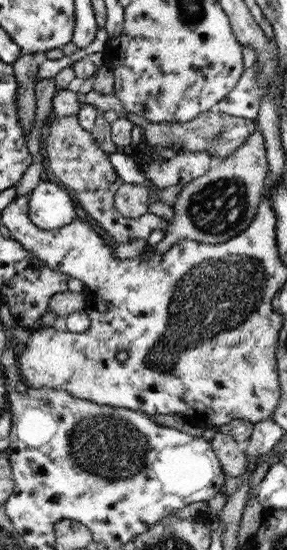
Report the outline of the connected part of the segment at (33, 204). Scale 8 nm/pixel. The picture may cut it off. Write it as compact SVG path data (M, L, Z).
M43 181L27 196L29 220L41 230L55 230L78 218L67 190L54 181Z

